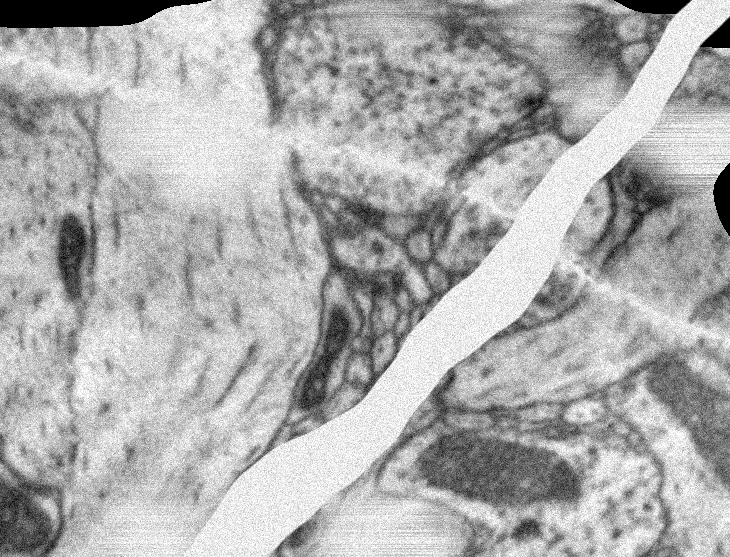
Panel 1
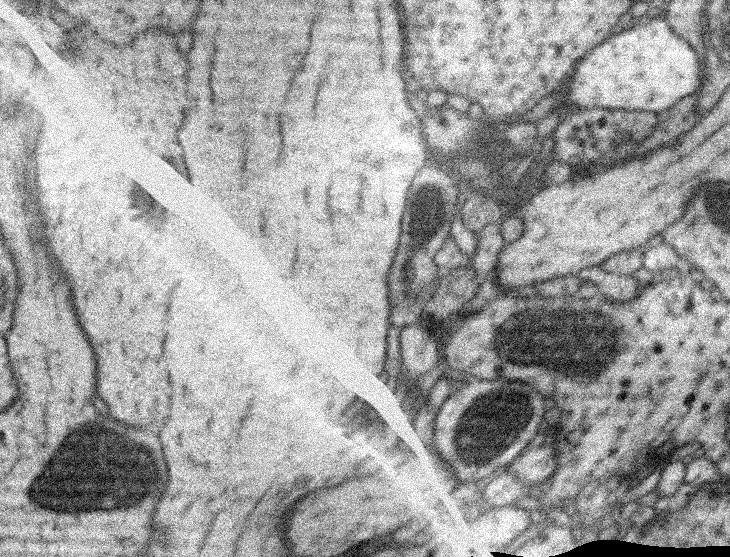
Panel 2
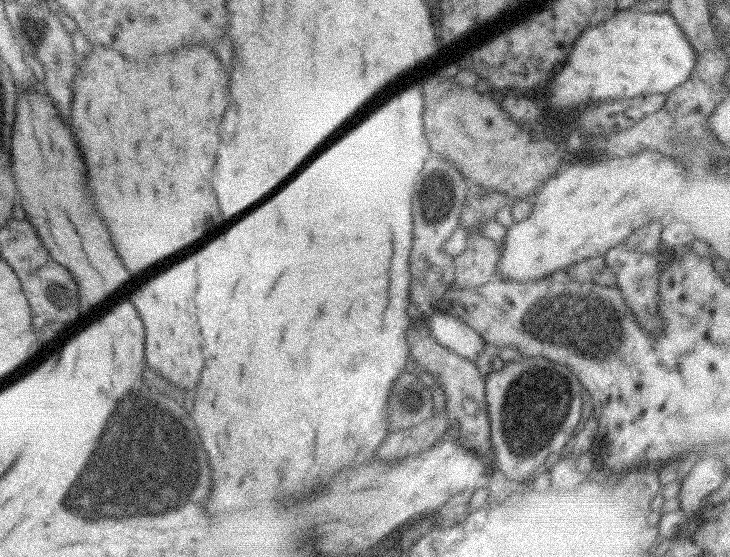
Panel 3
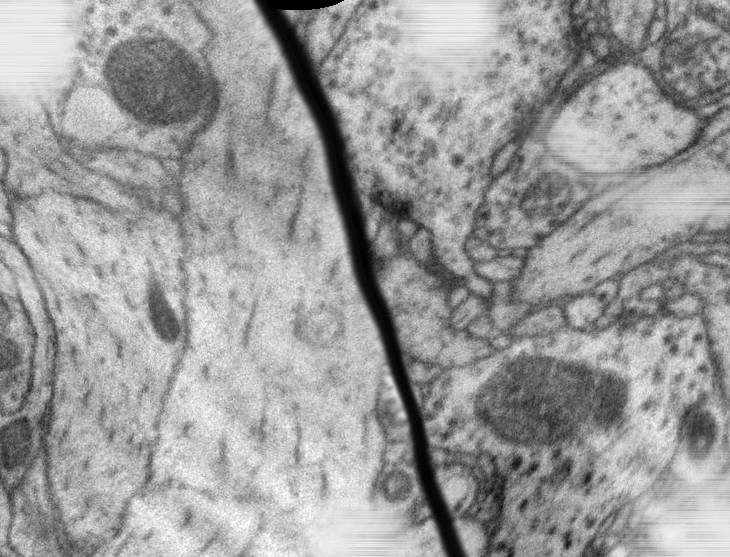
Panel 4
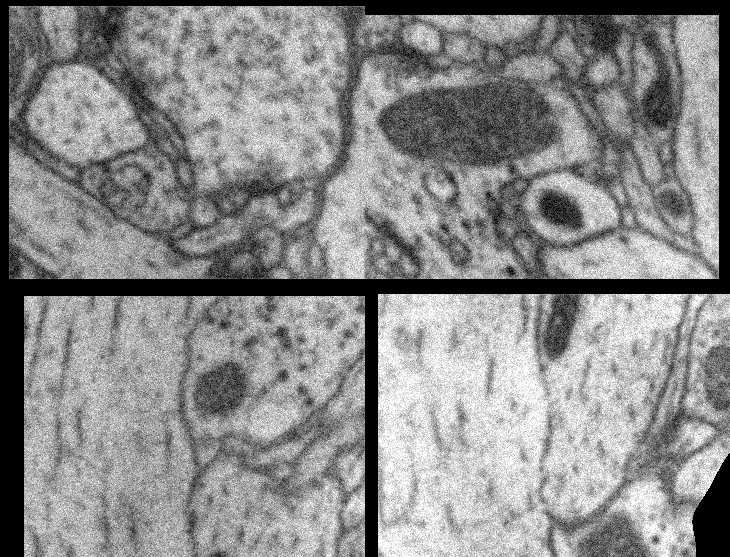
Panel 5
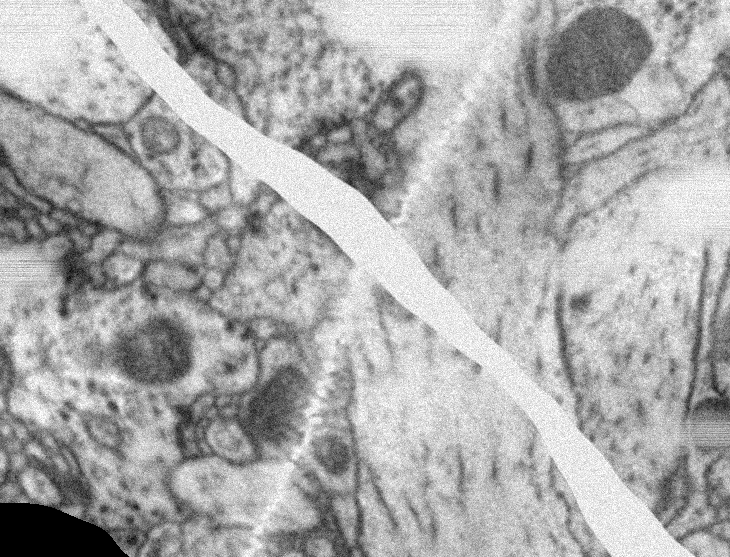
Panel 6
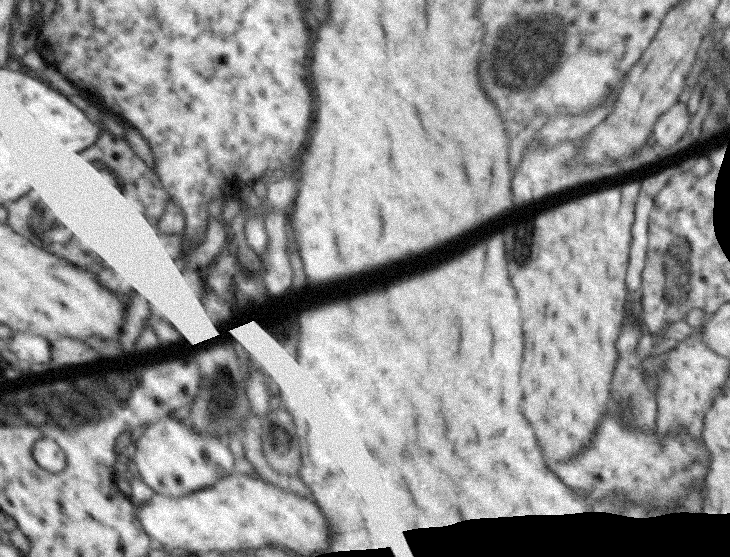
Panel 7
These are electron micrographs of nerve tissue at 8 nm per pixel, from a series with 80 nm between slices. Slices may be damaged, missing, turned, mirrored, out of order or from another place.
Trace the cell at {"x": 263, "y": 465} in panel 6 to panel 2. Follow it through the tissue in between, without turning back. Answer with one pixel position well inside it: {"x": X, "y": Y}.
{"x": 328, "y": 523}

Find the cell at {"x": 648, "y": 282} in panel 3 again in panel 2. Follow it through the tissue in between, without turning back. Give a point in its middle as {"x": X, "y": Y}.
{"x": 619, "y": 289}

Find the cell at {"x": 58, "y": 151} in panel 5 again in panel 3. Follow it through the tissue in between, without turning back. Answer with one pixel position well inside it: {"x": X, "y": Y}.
{"x": 641, "y": 56}

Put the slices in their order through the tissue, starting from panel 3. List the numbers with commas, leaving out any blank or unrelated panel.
3, 2, 1, 5, 7, 4, 6

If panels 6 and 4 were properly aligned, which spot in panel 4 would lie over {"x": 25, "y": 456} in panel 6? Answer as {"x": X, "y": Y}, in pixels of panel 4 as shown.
{"x": 640, "y": 519}

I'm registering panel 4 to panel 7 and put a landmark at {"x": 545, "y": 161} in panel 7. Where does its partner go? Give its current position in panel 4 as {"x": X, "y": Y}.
{"x": 128, "y": 185}

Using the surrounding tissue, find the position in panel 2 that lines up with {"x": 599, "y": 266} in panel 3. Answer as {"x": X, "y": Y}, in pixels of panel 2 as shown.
{"x": 582, "y": 287}

